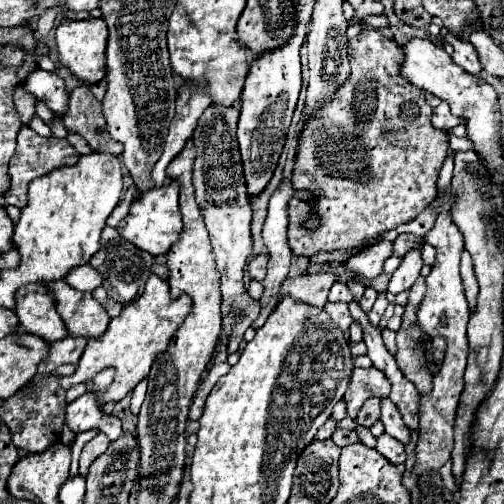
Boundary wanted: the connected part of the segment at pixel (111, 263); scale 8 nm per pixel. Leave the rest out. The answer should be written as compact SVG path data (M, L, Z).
M105 226L103 234L101 234L101 248L93 256L93 260L89 260L89 264L103 276L103 284L111 286L109 296L113 300L127 304L129 300L137 298L143 292L143 286L149 278L149 270L153 264L153 256L149 256L149 252L135 248L133 244L129 244L129 240L123 240L123 236L115 228Z

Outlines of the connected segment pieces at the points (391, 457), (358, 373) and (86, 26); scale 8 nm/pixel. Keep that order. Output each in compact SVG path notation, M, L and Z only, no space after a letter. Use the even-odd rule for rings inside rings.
M383 432L381 438L377 438L377 450L379 450L389 462L393 462L393 464L405 462L405 450L403 450L403 444L401 444L397 438L389 436L387 432Z
M355 368L349 380L349 388L345 392L345 402L347 402L347 414L351 418L357 416L357 410L361 408L361 404L371 398L383 398L389 396L391 384L389 380L383 376L381 370L377 368Z
M103 18L87 20L63 20L55 30L57 56L59 64L67 68L75 78L85 84L95 84L105 76L105 42L107 42L107 24Z

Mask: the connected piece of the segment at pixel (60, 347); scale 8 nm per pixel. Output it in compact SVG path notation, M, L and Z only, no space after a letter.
M63 338L51 343L45 362L39 364L39 374L51 373L61 364L77 364L85 350L85 344L87 340L83 338Z

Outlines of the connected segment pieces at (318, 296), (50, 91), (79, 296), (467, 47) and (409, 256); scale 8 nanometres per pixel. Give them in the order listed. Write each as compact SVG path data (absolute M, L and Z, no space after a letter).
M331 272L303 274L297 278L287 278L280 288L278 302L285 296L291 296L297 302L307 302L307 304L323 308L327 302L327 292L335 280L337 276Z
M37 68L27 76L27 80L23 82L23 88L31 92L35 98L39 98L41 102L45 102L47 108L53 110L55 114L65 114L69 94L65 90L63 78L57 76L55 72Z
M53 280L53 284L47 286L55 294L57 310L67 326L69 336L97 338L105 334L111 318L91 296L91 292L77 292L75 288L67 286L65 280Z
M447 34L445 40L451 42L453 48L455 48L455 52L453 52L453 56L451 56L455 64L459 64L459 66L461 66L463 70L467 70L469 74L479 74L479 72L481 72L481 62L477 60L477 52L475 52L473 44L463 42L463 40L457 40L457 38L451 36L451 34Z
M417 244L417 248L411 248L403 258L401 258L401 264L399 268L393 272L391 280L389 280L389 292L397 294L397 292L403 292L403 290L409 290L413 286L413 282L417 280L419 272L421 272L421 266L423 266L423 260L421 260L421 244Z

